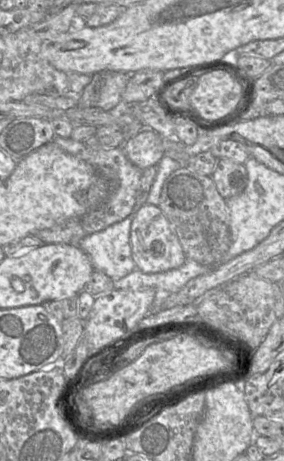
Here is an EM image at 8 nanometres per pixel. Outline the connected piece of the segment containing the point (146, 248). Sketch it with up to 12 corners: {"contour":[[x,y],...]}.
{"contour":[[159,206],[132,221],[136,269],[158,273],[187,259]]}

